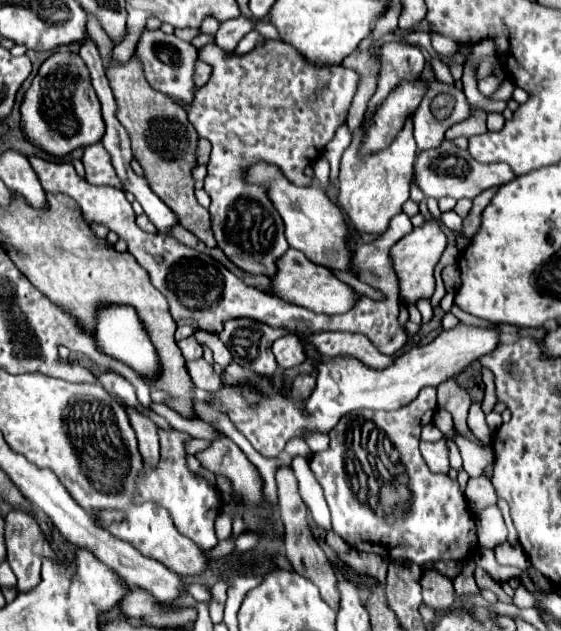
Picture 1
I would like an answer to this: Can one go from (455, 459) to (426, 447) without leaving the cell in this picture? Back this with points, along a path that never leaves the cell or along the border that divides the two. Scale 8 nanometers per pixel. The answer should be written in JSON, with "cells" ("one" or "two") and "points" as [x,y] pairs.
{"cells":"two","points":[[446,439],[450,467]]}

